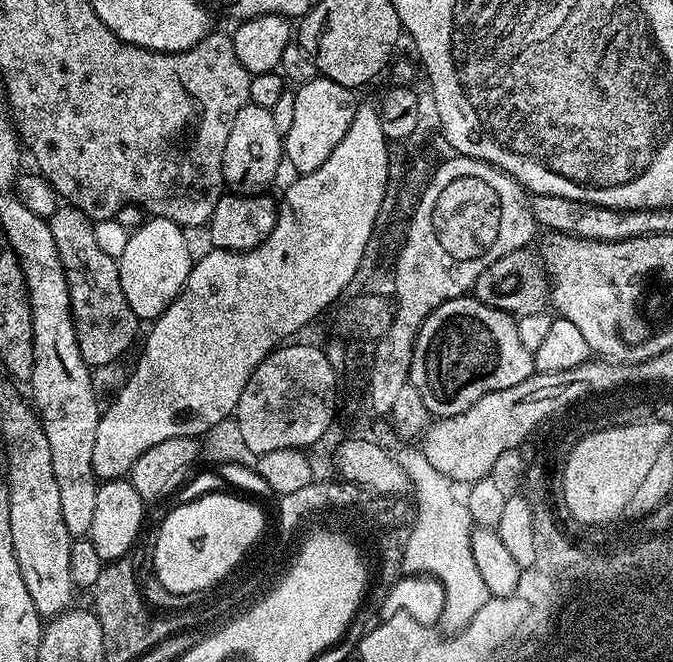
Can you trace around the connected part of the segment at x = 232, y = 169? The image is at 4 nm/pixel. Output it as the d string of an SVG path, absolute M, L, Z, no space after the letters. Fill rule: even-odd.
M251 102L238 110L230 126L230 138L226 138L226 150L222 150L222 174L224 183L236 194L264 194L276 180L276 171L284 160L284 138L274 126L271 108L263 108Z

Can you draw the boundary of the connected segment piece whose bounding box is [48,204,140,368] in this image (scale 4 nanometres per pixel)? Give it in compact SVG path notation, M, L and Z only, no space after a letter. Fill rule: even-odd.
M62 204L48 221L66 274L72 321L82 358L92 368L108 364L131 346L140 327L122 291L119 263L102 248L94 234L95 223L84 211Z

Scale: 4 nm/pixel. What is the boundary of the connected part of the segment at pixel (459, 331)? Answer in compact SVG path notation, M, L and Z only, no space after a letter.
M465 294L447 300L426 318L416 335L412 365L408 375L411 387L421 396L421 402L433 417L457 416L478 398L491 396L534 375L534 354L522 346L518 338L517 317Z

